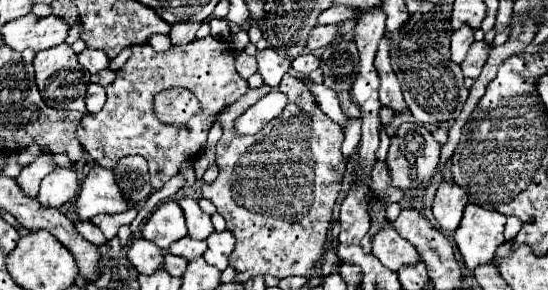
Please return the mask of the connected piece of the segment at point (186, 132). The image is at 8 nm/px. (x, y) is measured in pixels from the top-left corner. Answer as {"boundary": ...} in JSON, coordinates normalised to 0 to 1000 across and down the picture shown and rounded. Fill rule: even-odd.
{"boundary":[[[378,124],[341,159],[316,159],[305,179],[283,179],[272,152],[254,152],[243,159],[243,186],[228,228],[214,241],[210,283],[192,303],[195,352],[188,379],[148,407],[141,476],[159,531],[199,586],[232,531],[261,538],[272,566],[276,641],[290,655],[338,559],[349,559],[367,524],[385,441],[385,393],[425,359],[451,310],[451,276],[429,241],[429,179],[418,145],[403,131]],[[316,297],[345,303],[370,372],[367,400],[345,410],[334,441],[294,428],[279,393],[279,331]]]}

